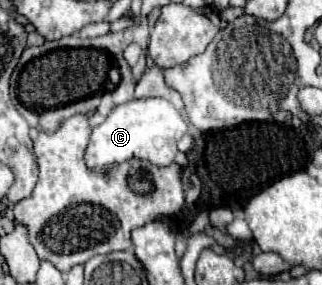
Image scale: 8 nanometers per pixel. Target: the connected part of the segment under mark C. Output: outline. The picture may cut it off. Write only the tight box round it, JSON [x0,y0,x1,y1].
[86,99,188,175]

